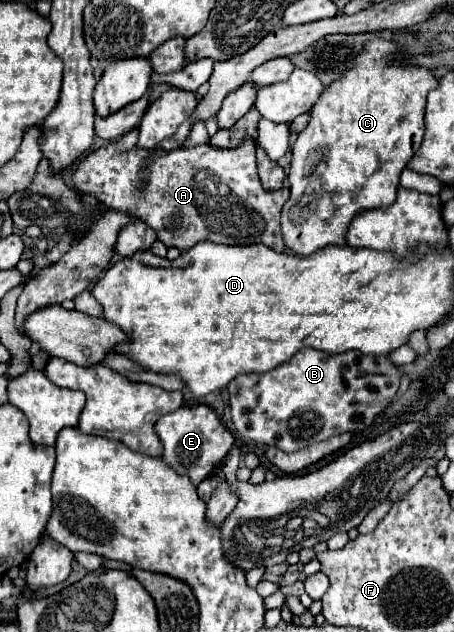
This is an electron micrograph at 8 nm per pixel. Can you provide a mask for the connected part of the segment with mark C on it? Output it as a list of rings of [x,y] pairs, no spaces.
[[[373,39],[357,57],[351,71],[331,83],[321,99],[311,109],[311,119],[305,131],[299,133],[293,145],[293,159],[289,179],[289,201],[281,211],[281,233],[289,253],[309,257],[327,245],[347,245],[347,229],[355,215],[369,209],[387,209],[393,205],[399,175],[415,155],[425,135],[423,111],[425,99],[437,87],[437,77],[423,67],[405,67],[395,63],[395,43]]]

